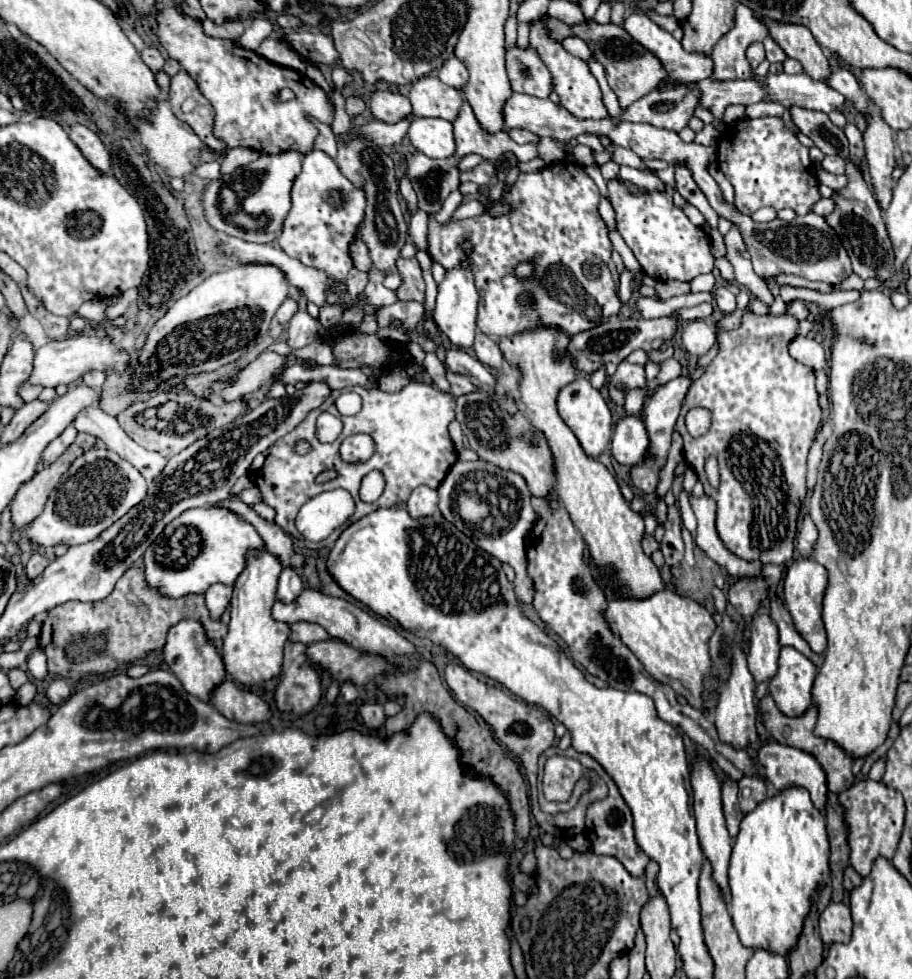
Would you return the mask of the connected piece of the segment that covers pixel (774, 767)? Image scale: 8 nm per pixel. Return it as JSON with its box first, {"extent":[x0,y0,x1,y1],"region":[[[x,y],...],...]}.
{"extent":[758,739,828,807],"region":[[[770,739],[758,749],[758,765],[776,789],[784,789],[784,785],[804,785],[812,793],[816,807],[824,807],[828,793],[826,775],[810,753]]]}

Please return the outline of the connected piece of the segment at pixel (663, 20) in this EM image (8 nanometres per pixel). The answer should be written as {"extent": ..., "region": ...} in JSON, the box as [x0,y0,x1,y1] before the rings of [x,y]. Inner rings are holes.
{"extent":[650,11,680,31],"region":[[[652,11],[650,13],[650,19],[660,27],[660,29],[664,29],[664,31],[674,31],[680,23],[676,21],[676,17],[662,17],[662,15],[658,15],[656,11]]]}

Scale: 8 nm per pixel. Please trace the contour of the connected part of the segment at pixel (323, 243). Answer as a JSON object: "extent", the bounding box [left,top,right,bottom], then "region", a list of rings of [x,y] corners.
{"extent":[278,151,364,281],"region":[[[312,151],[302,159],[302,171],[292,185],[292,207],[284,219],[284,231],[278,237],[278,245],[294,259],[304,261],[316,269],[332,273],[346,281],[352,269],[348,245],[356,235],[360,221],[364,219],[364,191],[352,187],[352,183],[340,173],[336,161],[324,151]]]}

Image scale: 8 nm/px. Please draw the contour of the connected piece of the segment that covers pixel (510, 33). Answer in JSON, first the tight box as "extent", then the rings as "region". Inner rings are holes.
{"extent":[505,13,518,49],"region":[[[512,13],[508,17],[508,21],[505,23],[505,49],[509,49],[516,43],[516,27],[518,27],[518,21],[516,21],[516,13]]]}

